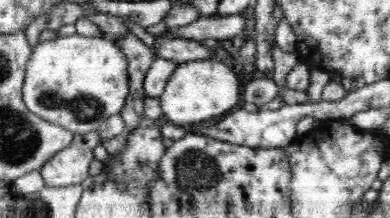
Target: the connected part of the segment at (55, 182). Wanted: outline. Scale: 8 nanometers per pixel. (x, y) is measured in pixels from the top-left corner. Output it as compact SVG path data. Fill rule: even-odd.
M98 130L74 134L74 141L41 168L45 185L60 188L81 184L89 177L90 163L95 159L94 148L101 143Z

